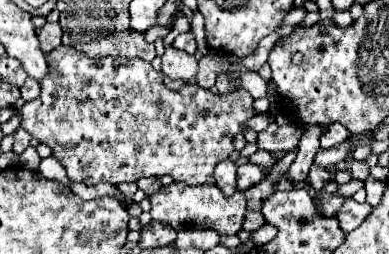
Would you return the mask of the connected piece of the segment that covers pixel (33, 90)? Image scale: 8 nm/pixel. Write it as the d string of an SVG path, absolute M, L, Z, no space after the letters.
M27 78L25 84L21 86L21 98L27 100L35 100L39 96L39 82L35 82L35 78Z

